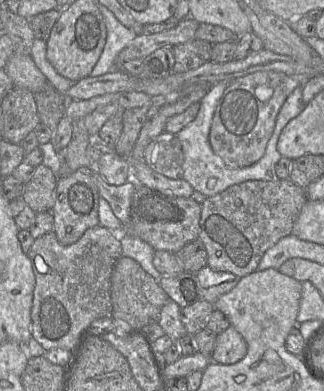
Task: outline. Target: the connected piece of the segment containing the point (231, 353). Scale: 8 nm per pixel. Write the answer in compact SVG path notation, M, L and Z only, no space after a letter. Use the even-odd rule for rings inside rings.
M230 326L217 334L215 347L210 357L212 362L230 365L242 360L246 354L246 341L233 326Z

